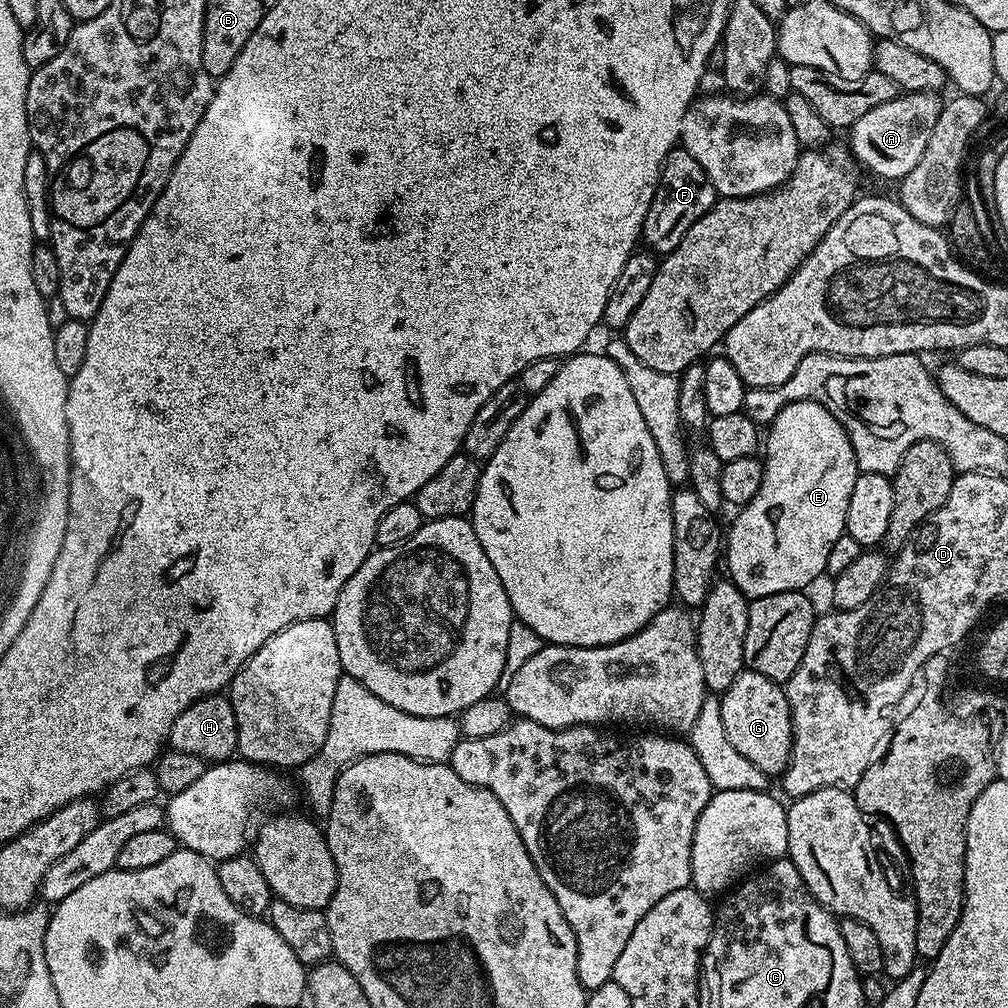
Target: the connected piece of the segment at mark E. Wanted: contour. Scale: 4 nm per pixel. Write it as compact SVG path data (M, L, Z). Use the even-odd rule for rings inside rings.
M799 400L798 402L788 403L783 407L767 427L762 450L764 457L762 462L764 465L762 485L759 486L758 492L754 494L754 498L737 511L739 513L733 520L729 532L727 529L724 540L724 567L726 566L728 570L728 572L726 572L727 577L733 584L738 586L744 596L747 596L750 600L765 597L769 594L803 591L807 589L806 586L812 583L820 574L822 576L825 573L829 562L830 548L840 536L845 535L846 511L849 505L851 491L854 490L854 482L857 481L860 473L853 444L850 442L849 435L846 434L845 428L816 400Z

